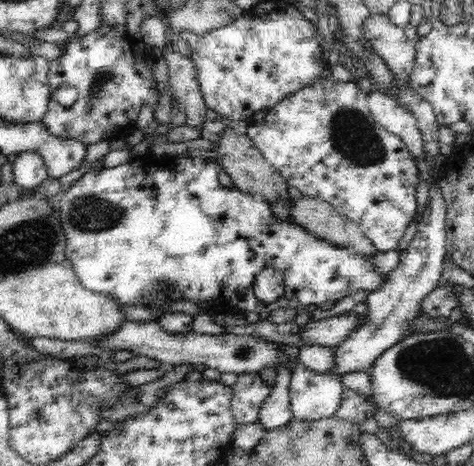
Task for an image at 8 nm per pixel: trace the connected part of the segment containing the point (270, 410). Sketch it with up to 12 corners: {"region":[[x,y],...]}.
{"region":[[277,366],[275,384],[258,423],[277,430],[294,419],[289,397],[292,373]]}

